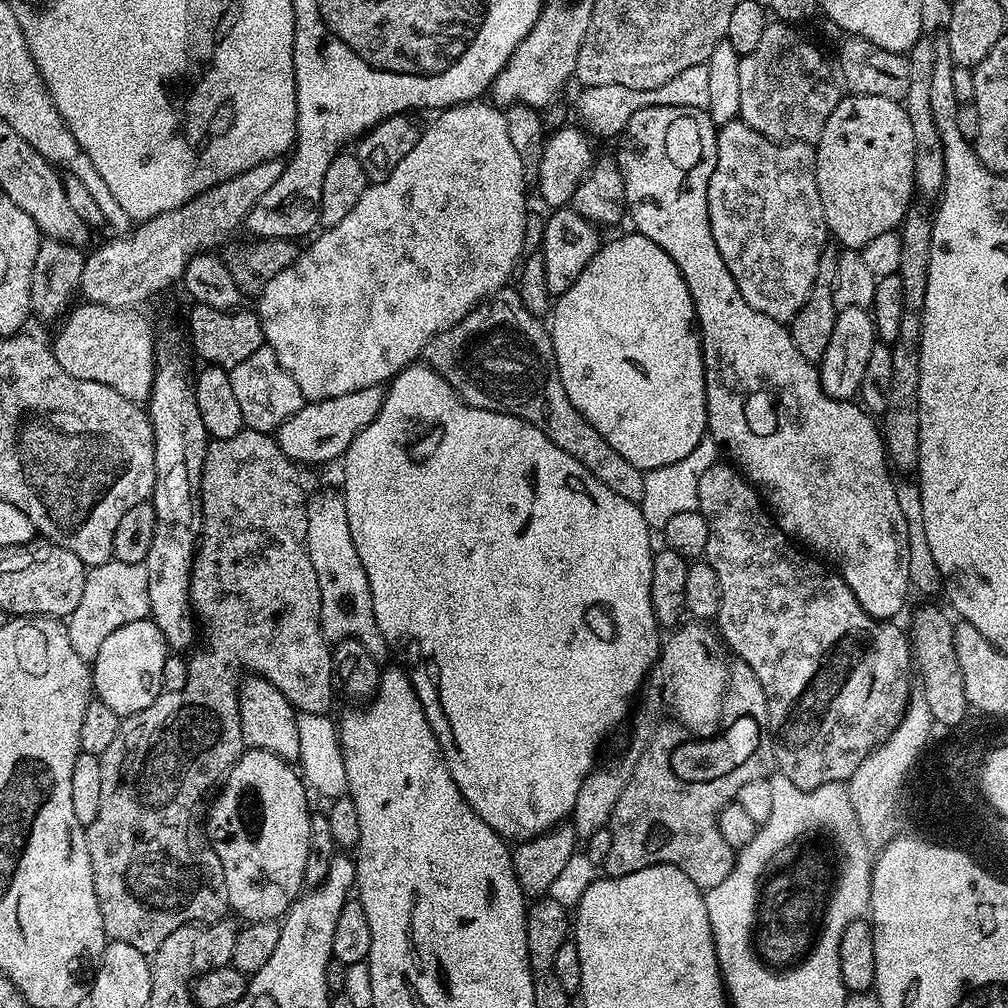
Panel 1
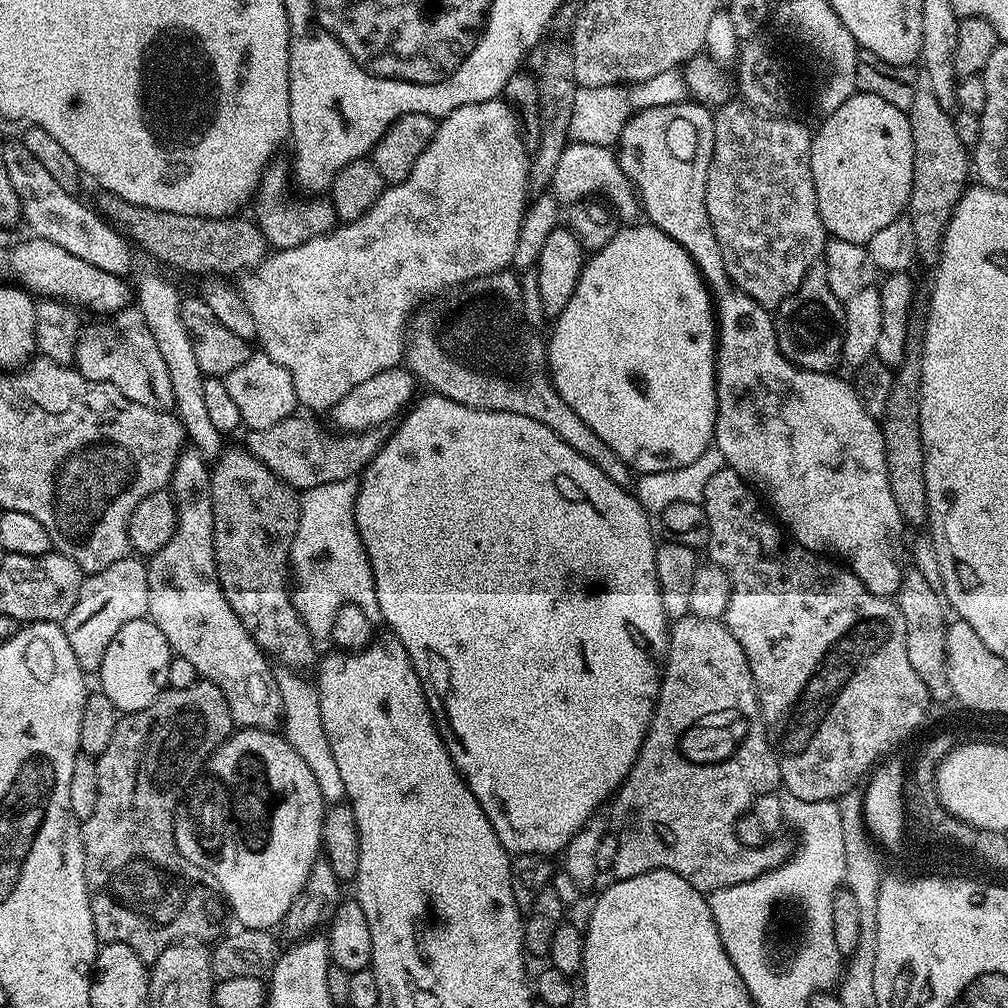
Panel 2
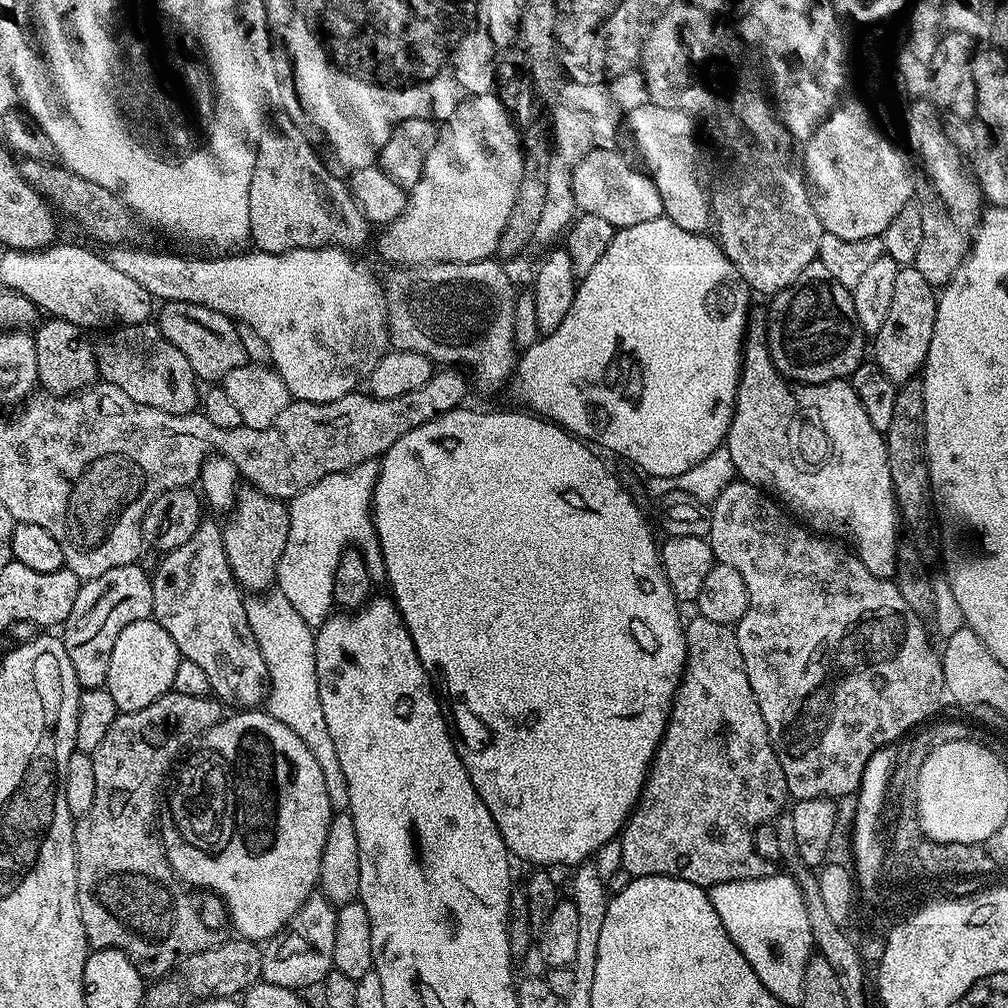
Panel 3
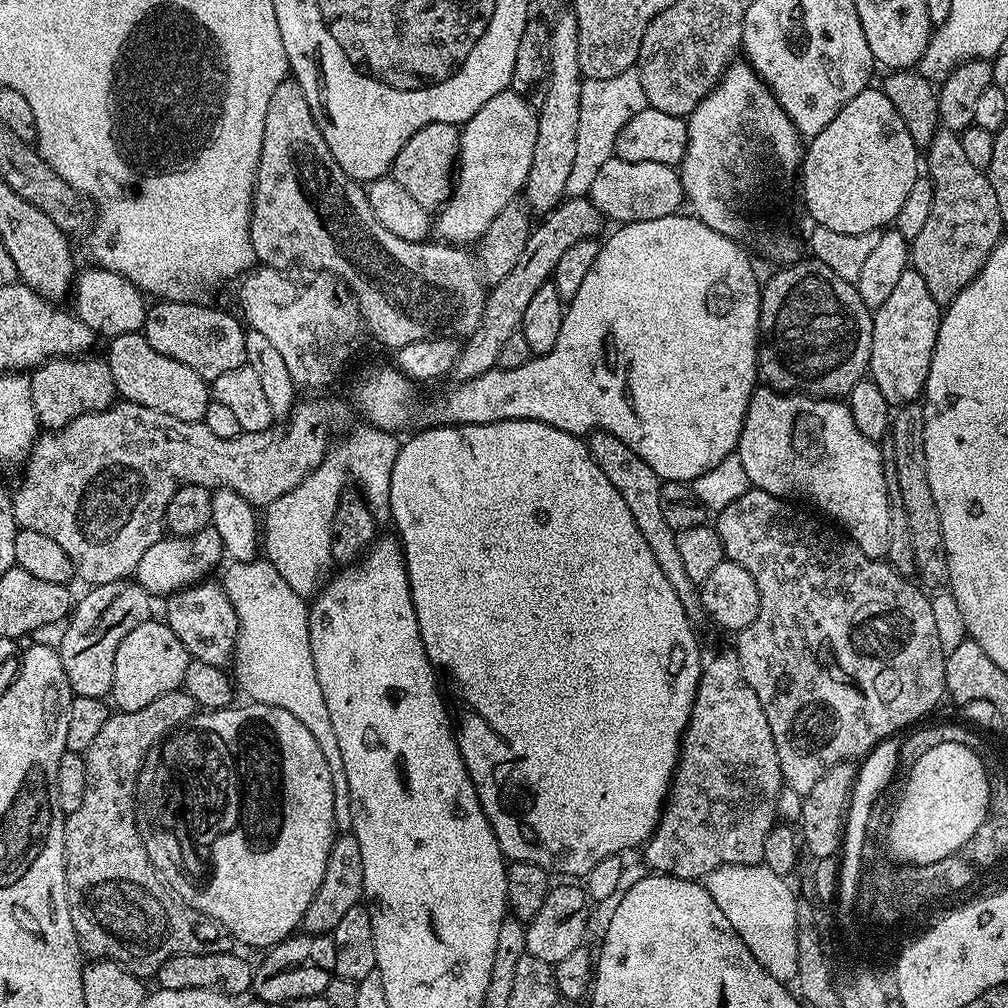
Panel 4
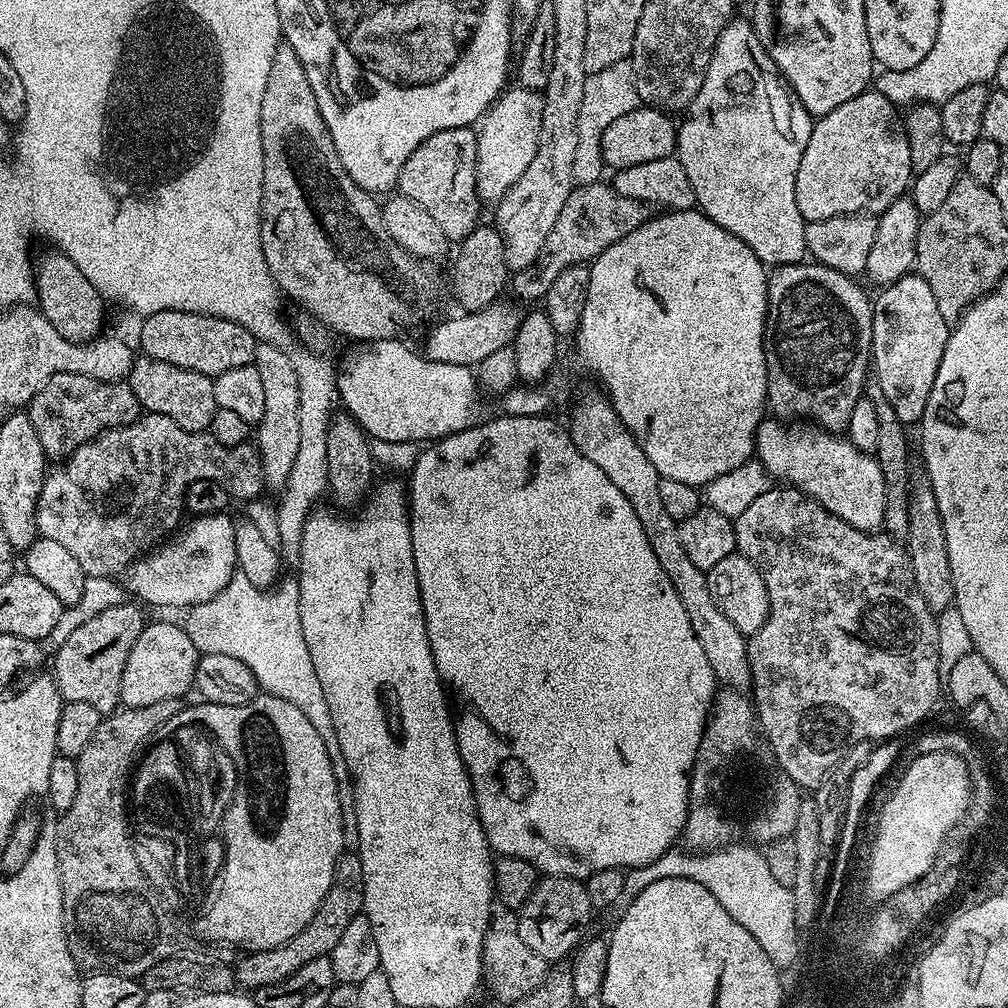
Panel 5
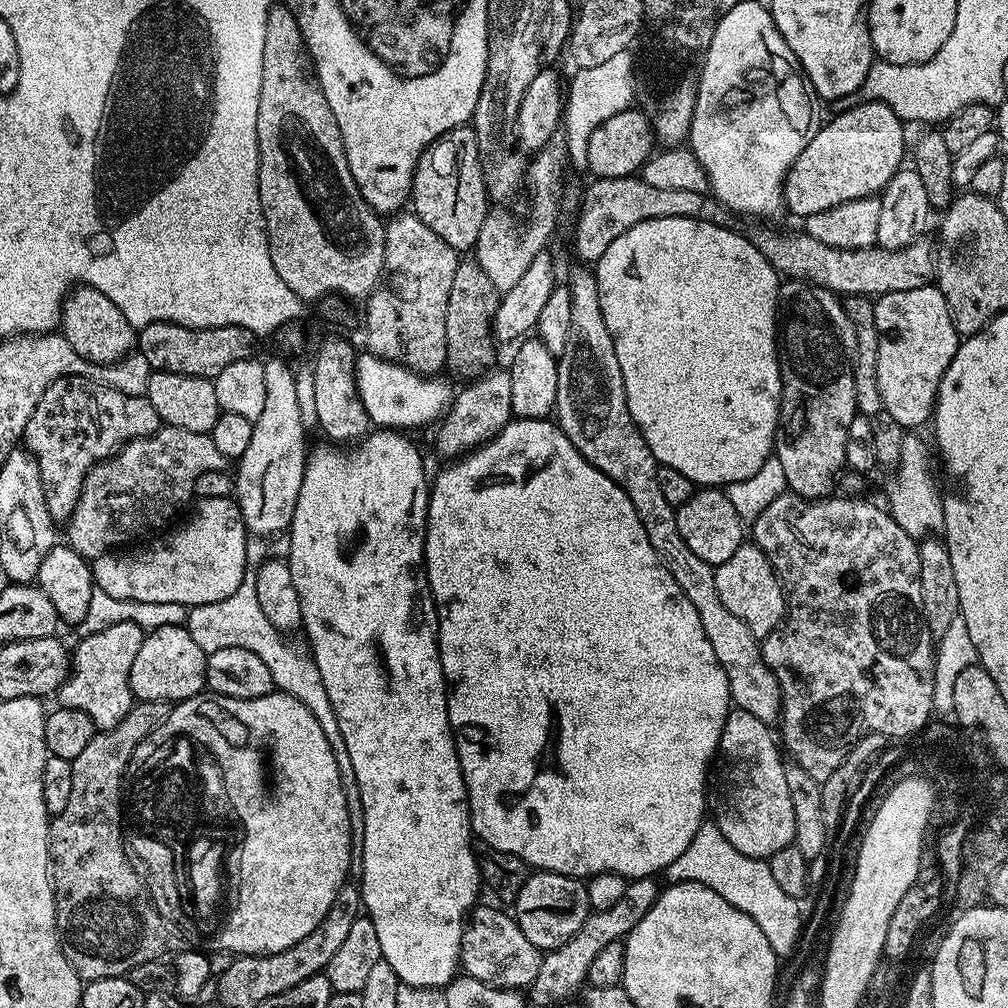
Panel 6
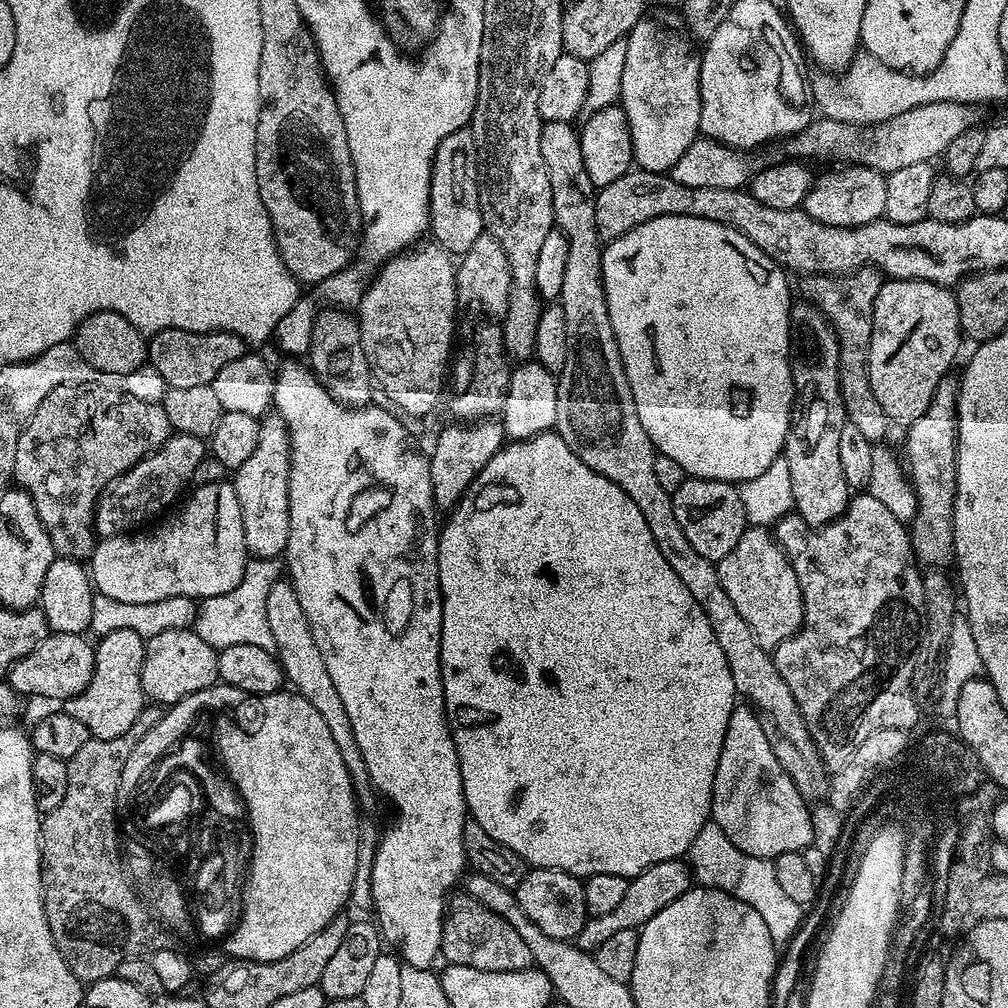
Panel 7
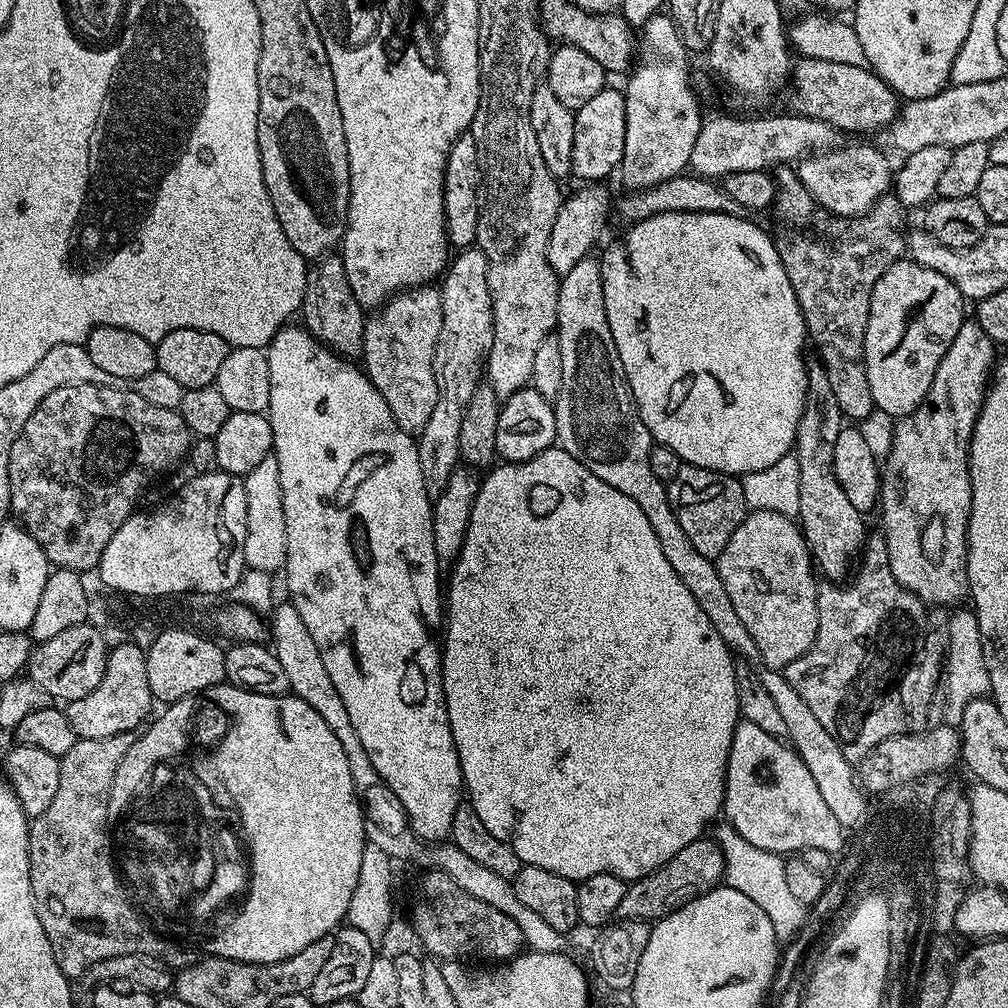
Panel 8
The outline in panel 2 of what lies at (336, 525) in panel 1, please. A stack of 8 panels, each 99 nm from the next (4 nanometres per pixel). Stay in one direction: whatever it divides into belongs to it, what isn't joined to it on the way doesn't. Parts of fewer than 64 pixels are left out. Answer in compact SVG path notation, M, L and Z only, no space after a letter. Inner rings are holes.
M341 480L339 484L305 488L300 496L298 530L294 534L288 562L290 576L295 584L291 589L292 601L302 622L306 622L306 630L310 630L313 638L331 637L334 618L338 618L338 610L342 610L345 604L355 604L369 614L379 613L380 610L372 563L362 546L362 538L356 525L356 490L357 485L352 480Z

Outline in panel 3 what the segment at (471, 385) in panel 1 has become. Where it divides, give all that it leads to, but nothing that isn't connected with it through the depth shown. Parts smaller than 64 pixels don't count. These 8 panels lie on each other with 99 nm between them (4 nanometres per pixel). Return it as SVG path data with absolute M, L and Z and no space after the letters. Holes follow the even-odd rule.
M496 258L479 260L478 262L446 262L445 264L426 264L423 266L400 266L388 276L388 281L383 281L384 301L388 311L388 343L397 352L413 352L422 354L430 358L436 366L463 366L470 373L471 383L480 392L496 392L500 387L507 385L511 381L518 359L518 349L514 338L514 314L517 286L512 285L512 280L508 277L508 272L499 264L501 261Z

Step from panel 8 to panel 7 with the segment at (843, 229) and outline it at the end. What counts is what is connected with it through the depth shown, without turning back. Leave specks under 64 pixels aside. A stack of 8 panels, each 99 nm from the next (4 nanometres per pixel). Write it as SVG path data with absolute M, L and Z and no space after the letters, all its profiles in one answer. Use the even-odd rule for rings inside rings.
M875 267L859 268L847 276L805 275L803 299L813 304L831 322L840 343L838 378L842 390L844 415L847 423L855 426L874 446L887 441L890 421L886 410L878 402L874 390L870 390L870 338L872 337L872 315L878 290L884 285L885 277Z

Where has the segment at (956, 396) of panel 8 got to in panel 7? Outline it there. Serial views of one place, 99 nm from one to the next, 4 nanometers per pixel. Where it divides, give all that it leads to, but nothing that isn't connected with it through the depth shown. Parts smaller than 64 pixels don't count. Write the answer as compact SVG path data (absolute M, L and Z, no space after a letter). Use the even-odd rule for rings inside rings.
M949 374L942 382L938 382L938 390L934 390L934 398L930 406L926 406L926 414L918 418L913 424L907 425L908 441L904 448L908 451L906 472L910 477L912 491L916 493L916 516L910 521L910 537L912 550L917 561L924 566L948 566L953 563L952 549L952 507L956 497L956 393L958 380Z

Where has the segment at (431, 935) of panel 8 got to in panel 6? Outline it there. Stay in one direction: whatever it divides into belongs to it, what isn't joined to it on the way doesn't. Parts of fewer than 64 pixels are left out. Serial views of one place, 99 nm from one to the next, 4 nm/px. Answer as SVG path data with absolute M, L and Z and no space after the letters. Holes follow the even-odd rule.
M477 906L472 909L464 926L462 946L460 947L460 968L463 975L478 978L478 982L489 984L491 988L527 989L538 978L538 966L544 961L541 949L534 946L534 942L526 939L526 934L516 925L515 915L503 912L500 908L483 908Z

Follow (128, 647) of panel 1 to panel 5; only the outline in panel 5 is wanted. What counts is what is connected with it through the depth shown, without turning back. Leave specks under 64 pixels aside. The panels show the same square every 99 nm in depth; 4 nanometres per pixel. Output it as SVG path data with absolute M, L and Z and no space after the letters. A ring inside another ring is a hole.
M164 620L157 624L145 623L142 634L138 634L138 642L134 642L130 650L130 658L126 658L126 670L122 670L121 705L141 708L154 702L184 698L188 691L193 691L201 655L179 623L167 624Z

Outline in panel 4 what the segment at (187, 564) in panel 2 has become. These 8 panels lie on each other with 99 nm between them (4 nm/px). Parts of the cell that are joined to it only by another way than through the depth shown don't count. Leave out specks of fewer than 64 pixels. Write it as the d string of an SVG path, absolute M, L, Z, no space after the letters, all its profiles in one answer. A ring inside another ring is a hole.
M197 582L187 588L172 593L167 597L168 616L166 623L174 634L178 634L178 642L186 646L189 657L193 660L210 662L212 666L227 669L233 663L238 638L238 614L219 583Z

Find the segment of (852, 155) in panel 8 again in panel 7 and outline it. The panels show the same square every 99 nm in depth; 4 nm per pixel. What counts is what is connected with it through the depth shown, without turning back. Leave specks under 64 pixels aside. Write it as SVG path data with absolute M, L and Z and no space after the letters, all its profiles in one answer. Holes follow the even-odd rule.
M840 166L837 172L828 172L817 179L802 205L804 212L826 226L857 228L881 219L886 210L885 173L863 166Z

